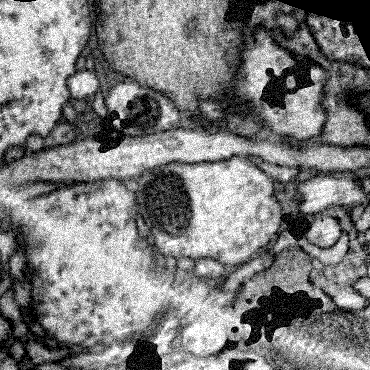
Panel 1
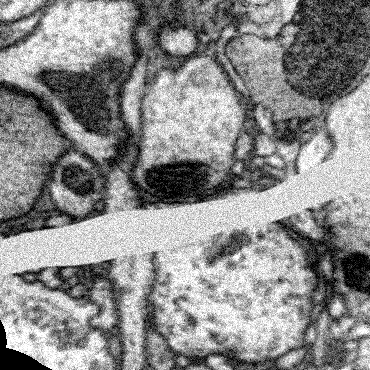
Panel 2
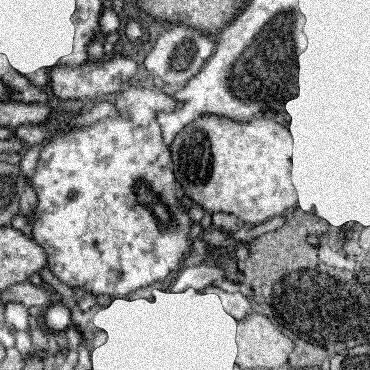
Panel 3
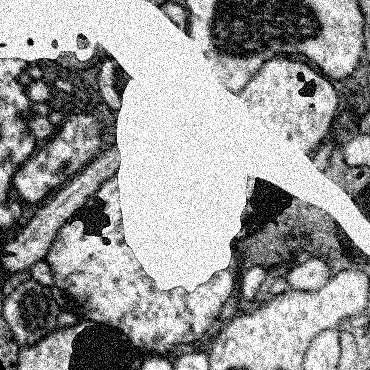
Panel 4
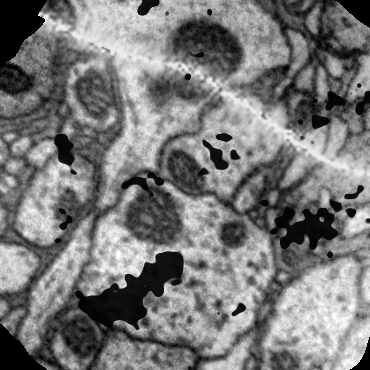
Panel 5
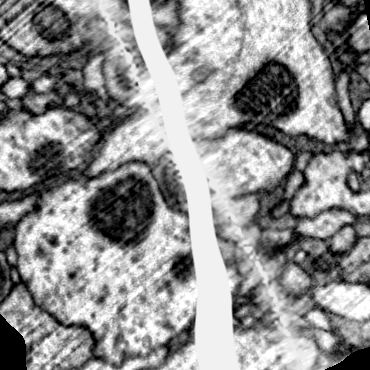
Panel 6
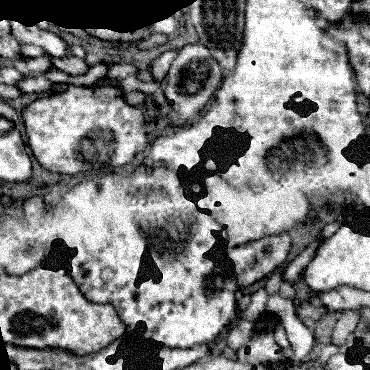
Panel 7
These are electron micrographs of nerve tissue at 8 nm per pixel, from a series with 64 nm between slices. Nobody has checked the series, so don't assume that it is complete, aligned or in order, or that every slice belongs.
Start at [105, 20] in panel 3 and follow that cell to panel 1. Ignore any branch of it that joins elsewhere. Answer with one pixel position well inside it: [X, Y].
[84, 85]

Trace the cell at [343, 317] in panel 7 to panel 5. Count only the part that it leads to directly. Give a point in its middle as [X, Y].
[338, 129]

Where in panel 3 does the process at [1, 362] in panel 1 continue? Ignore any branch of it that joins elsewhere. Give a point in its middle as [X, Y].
[17, 315]

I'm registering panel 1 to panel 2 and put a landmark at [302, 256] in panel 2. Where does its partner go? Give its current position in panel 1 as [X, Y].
[140, 333]

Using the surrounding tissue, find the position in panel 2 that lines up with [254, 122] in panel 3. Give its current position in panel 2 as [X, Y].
[145, 124]

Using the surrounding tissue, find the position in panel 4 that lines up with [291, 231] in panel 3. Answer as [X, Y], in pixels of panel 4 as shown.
[337, 152]

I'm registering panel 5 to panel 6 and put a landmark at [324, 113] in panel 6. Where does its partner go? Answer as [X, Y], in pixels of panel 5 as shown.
[269, 42]

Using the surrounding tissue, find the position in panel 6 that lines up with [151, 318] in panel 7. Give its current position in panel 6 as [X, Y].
[127, 318]

